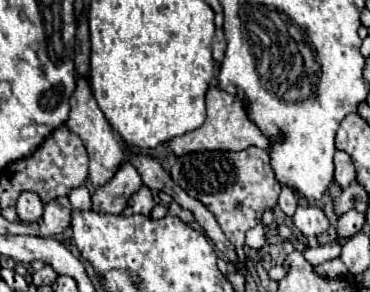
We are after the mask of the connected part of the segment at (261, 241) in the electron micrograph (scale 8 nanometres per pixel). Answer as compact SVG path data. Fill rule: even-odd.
M262 224L254 226L252 230L248 230L248 234L246 234L246 246L248 248L260 250L264 244L266 244L266 236L264 236L264 226Z

